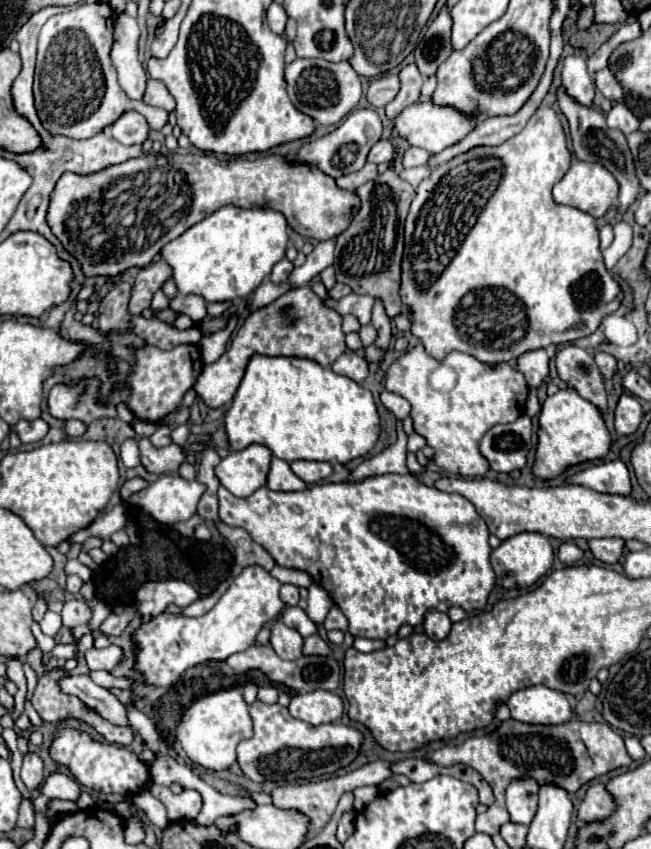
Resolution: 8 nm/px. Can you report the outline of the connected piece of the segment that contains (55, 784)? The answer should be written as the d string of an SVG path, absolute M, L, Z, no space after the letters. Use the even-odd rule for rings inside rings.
M53 773L43 785L41 785L41 795L33 801L37 811L45 811L47 809L47 801L49 799L67 799L67 801L77 801L81 795L79 783L69 777L67 773Z

